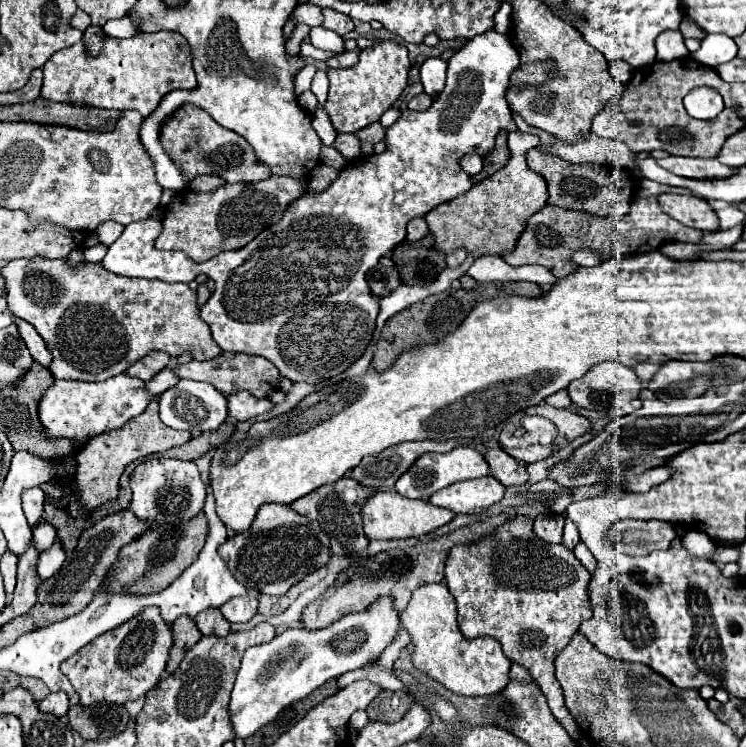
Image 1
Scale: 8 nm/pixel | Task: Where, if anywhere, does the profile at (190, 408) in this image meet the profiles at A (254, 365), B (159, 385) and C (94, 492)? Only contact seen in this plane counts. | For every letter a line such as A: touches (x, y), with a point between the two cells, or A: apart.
A: touches (205, 382)
B: touches (169, 388)
C: touches (170, 426)

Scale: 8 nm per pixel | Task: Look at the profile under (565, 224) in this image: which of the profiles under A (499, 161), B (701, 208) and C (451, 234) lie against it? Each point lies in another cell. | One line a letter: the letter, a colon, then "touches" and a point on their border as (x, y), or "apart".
A: apart
B: touches (675, 218)
C: touches (523, 230)

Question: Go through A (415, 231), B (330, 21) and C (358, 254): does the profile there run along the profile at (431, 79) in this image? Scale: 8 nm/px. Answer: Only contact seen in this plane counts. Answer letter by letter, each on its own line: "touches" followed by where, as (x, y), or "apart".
A: apart
B: apart
C: touches (445, 80)

